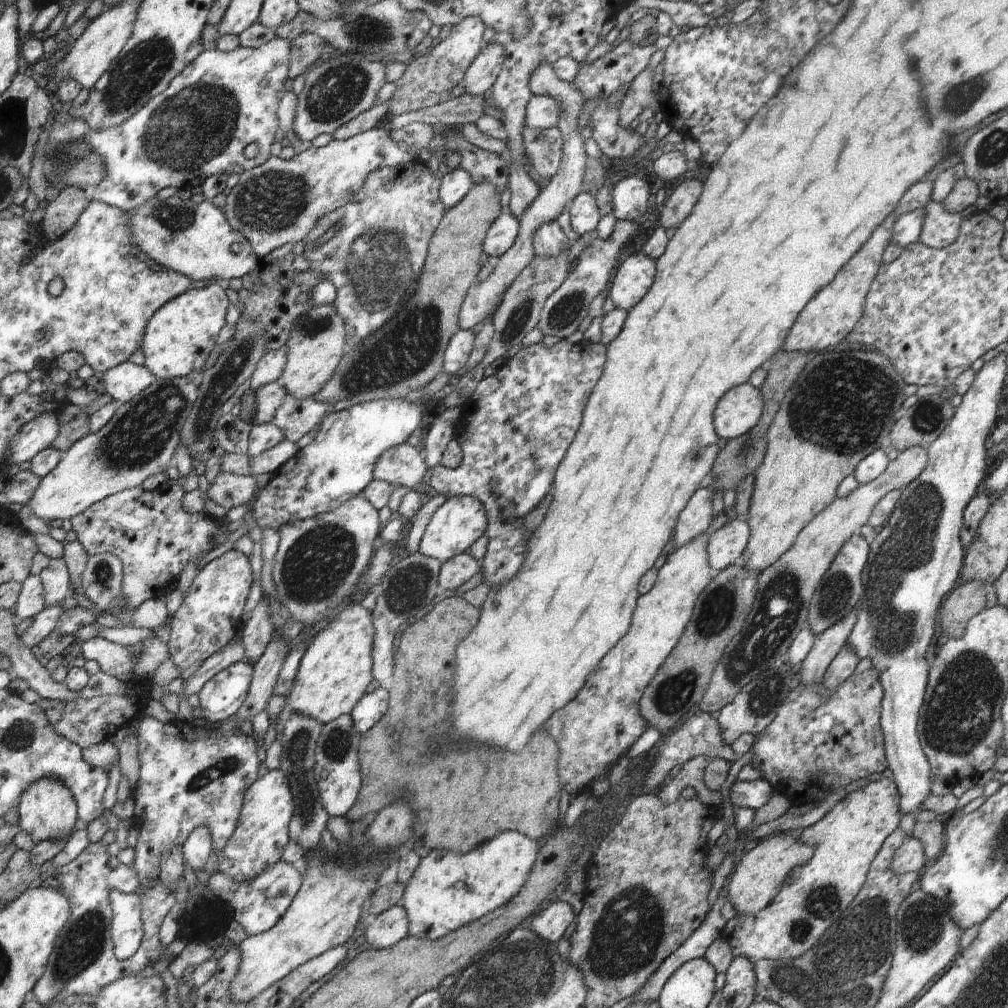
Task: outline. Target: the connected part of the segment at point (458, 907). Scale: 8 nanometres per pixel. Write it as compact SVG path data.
M505 831L467 854L432 849L405 886L402 906L409 919L409 936L434 941L505 906L525 886L539 848L520 832Z

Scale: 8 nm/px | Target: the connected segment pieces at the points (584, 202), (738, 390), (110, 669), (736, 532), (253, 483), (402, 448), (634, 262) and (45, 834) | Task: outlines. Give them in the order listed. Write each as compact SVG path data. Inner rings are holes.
M585 190L572 200L572 206L568 210L571 216L570 224L580 235L596 230L601 220L595 195Z
M749 383L730 388L714 410L714 429L720 438L736 439L749 432L761 418L763 399Z
M97 636L81 643L81 654L86 661L95 661L105 674L126 683L132 681L134 662L127 646Z
M732 518L709 538L707 556L709 566L716 572L740 562L750 539L746 520Z
M220 472L212 485L203 485L208 496L218 505L226 510L246 505L251 506L257 496L258 482L253 475L230 475Z
M405 443L389 449L378 458L373 479L388 482L394 488L404 486L421 493L425 488L422 480L429 468L422 449Z
M642 252L626 258L613 273L607 295L618 309L630 311L650 291L657 269L655 261Z
M41 779L34 782L19 800L18 824L21 830L28 832L34 844L44 840L64 840L71 837L79 820L77 805L72 794L53 779Z

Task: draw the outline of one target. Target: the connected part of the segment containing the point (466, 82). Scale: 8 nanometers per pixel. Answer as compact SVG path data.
M502 39L494 44L484 44L483 50L470 64L463 77L461 86L465 94L482 97L487 90L493 88L503 66Z

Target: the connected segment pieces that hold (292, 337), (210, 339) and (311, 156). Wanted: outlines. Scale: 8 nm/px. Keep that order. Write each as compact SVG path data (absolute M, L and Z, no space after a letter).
M332 304L316 305L299 317L296 325L289 331L286 342L287 362L279 380L279 384L290 397L313 398L323 390L346 352L345 335L344 322Z
M218 284L201 289L190 288L177 298L172 298L148 320L142 344L145 368L157 379L186 377L193 371L203 372L217 337L226 325L229 303L225 290Z
M375 127L353 138L338 141L333 139L322 148L311 147L291 160L269 157L262 165L239 175L238 184L227 191L226 206L222 209L233 230L239 231L259 258L266 257L286 244L296 244L314 229L318 220L344 207L353 195L365 184L366 178L383 167L394 167L413 160L414 156L400 150L390 132Z

